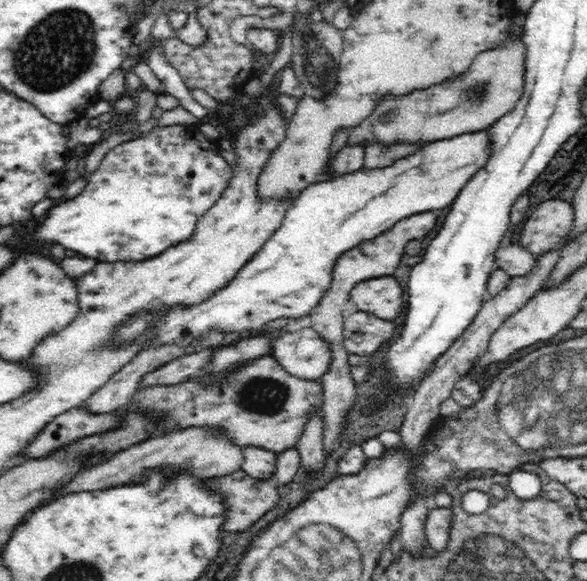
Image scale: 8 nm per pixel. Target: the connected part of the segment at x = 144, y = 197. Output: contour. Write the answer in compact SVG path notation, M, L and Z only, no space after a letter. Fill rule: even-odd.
M168 125L157 128L153 132L149 130L147 134L127 142L122 142L109 150L100 161L96 171L93 172L93 180L89 180L89 184L85 186L85 190L79 196L66 199L65 202L48 210L44 216L44 221L34 228L33 242L63 244L67 250L75 250L89 258L98 258L99 261L103 262L151 259L153 256L161 254L161 252L165 252L167 248L193 237L195 224L199 222L200 217L203 217L217 203L217 200L220 200L223 192L227 190L229 182L231 182L231 177L231 167L215 152L215 148L211 146L211 142L199 131L199 126Z

